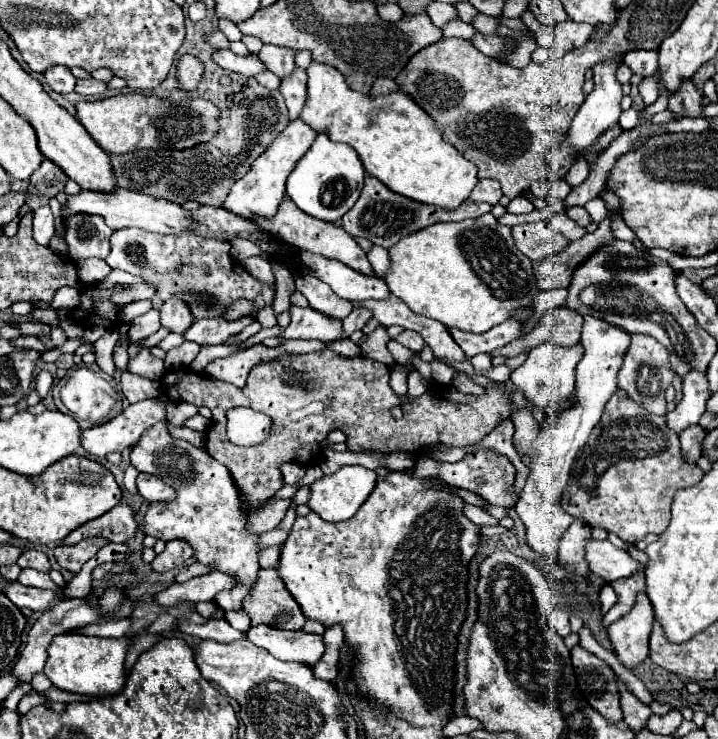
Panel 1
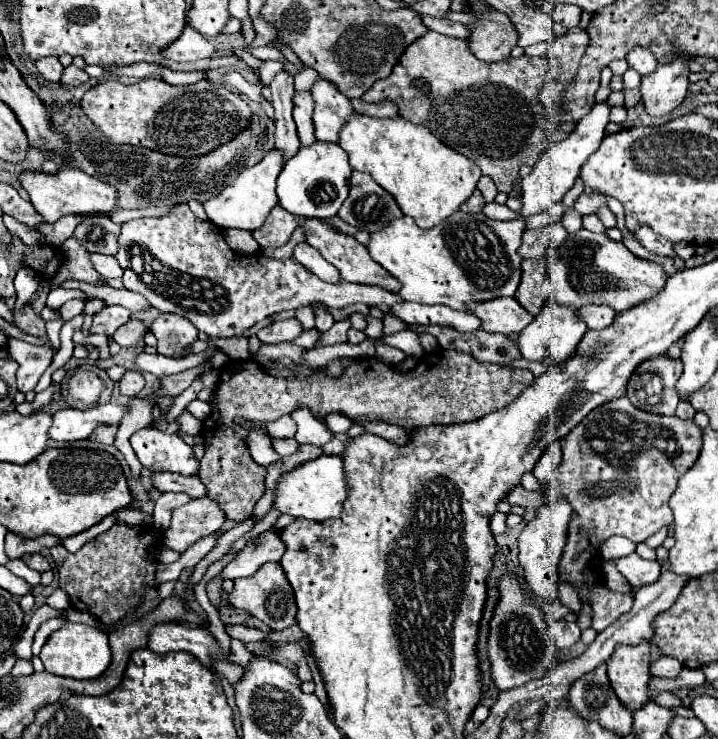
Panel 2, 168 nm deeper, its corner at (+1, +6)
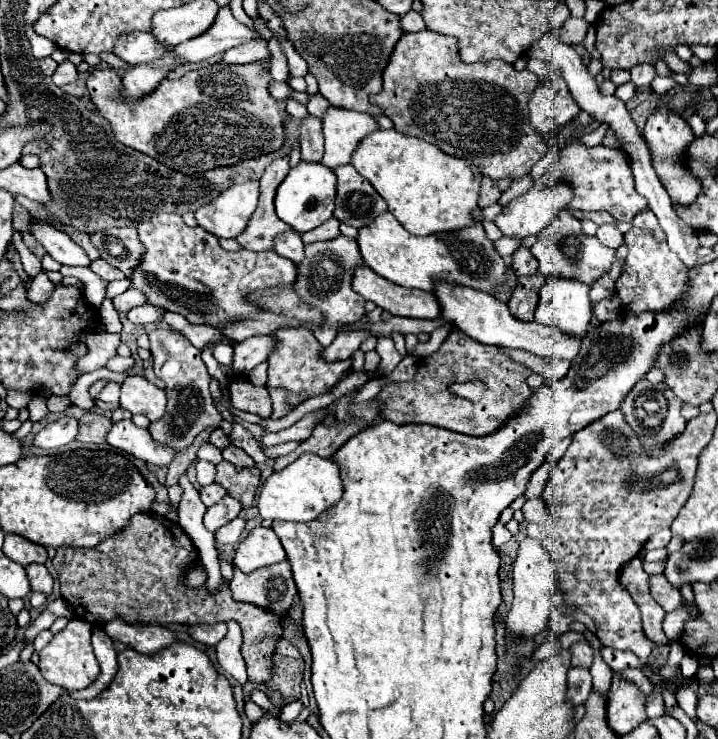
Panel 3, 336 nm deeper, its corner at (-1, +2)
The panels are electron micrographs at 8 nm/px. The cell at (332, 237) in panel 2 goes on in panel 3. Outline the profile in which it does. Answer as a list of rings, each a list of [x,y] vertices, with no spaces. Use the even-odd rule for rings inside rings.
[[[359,265],[353,275],[353,289],[365,297],[365,301],[373,301],[385,311],[401,317],[437,317],[439,301],[431,297],[431,293],[423,293],[421,289],[405,289],[399,287],[385,277],[377,275],[371,267]]]

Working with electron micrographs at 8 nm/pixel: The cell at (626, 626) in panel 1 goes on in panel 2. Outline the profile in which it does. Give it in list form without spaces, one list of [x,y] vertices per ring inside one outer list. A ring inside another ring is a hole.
[[[641,641],[639,645],[619,645],[607,661],[607,675],[619,701],[629,711],[641,709],[649,701],[649,643]]]

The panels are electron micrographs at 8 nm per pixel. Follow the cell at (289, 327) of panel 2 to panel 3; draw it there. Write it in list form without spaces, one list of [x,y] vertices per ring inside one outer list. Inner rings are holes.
[[[257,335],[257,337],[249,337],[237,343],[233,371],[247,375],[255,365],[267,361],[267,357],[275,351],[275,345],[277,341],[271,335]]]

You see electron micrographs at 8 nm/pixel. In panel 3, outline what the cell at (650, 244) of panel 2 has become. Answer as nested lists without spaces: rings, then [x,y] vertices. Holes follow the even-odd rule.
[[[649,209],[643,211],[643,213],[637,213],[637,215],[635,215],[635,219],[633,219],[633,227],[641,227],[641,229],[653,233],[653,237],[655,237],[657,241],[665,241],[665,233],[663,233],[661,225],[655,221],[655,215],[653,215]]]

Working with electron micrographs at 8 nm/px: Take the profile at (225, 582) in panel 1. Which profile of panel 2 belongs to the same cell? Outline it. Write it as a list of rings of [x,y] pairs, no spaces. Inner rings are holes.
[[[265,531],[255,543],[243,547],[237,557],[223,569],[223,579],[239,579],[253,575],[263,563],[279,561],[285,553],[285,543],[275,531]]]

